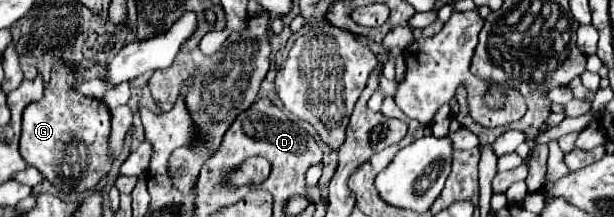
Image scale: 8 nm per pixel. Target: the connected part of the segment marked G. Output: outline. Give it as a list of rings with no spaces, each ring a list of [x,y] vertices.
[[[61,61],[51,71],[51,81],[41,103],[31,103],[23,113],[23,133],[19,151],[27,165],[41,171],[41,175],[61,193],[85,193],[109,173],[107,137],[111,131],[111,113],[99,99],[79,95],[73,89],[75,75]]]

